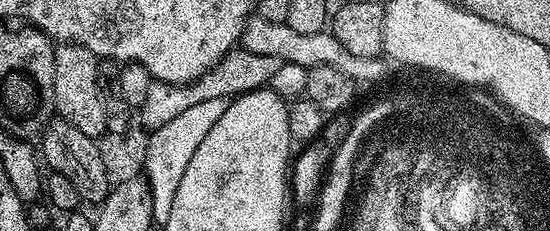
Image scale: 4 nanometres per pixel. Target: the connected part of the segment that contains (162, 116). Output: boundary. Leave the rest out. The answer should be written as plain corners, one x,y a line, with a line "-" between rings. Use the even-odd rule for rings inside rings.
244,49
228,51
207,73
203,73
192,83
159,83
154,82
147,92
147,101
139,108
139,115
149,129
166,125
178,117
179,113
202,104
203,101
215,98
232,100
238,95
245,95
248,91
259,91
270,86
272,77
278,72
282,62
275,57
263,57
263,53
251,53

